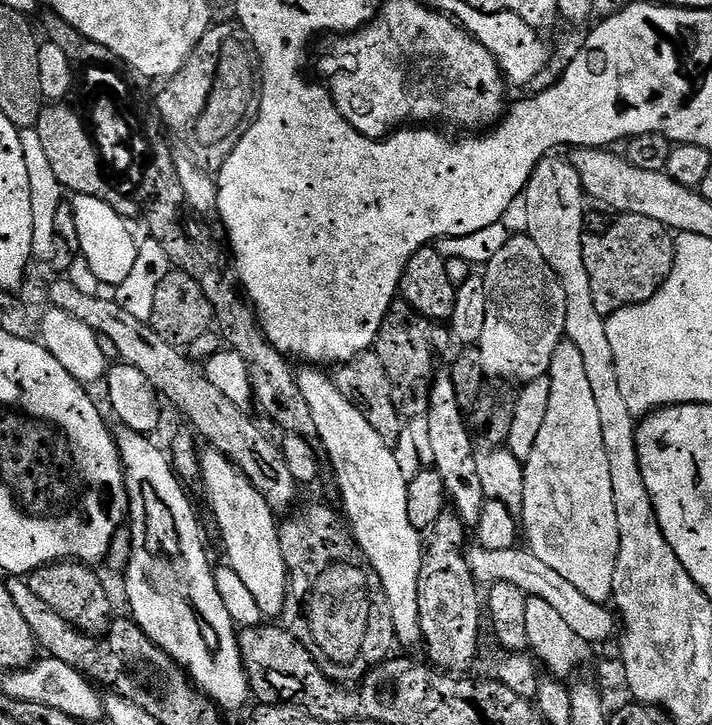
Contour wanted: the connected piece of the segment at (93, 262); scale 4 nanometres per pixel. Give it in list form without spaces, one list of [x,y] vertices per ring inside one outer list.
[[[75,195],[73,201],[74,230],[78,236],[79,253],[88,262],[101,285],[119,287],[133,270],[139,248],[127,226],[129,223],[101,199],[90,195]]]

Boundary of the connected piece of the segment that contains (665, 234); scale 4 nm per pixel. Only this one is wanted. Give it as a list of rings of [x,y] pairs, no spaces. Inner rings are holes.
[[[620,214],[611,221],[604,234],[582,238],[582,262],[586,262],[586,274],[590,274],[590,294],[594,294],[594,306],[605,318],[631,304],[641,304],[666,282],[672,269],[676,241],[673,233],[654,218]]]

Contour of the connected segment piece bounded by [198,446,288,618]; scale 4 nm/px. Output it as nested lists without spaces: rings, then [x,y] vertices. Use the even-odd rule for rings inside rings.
[[[208,446],[199,453],[200,466],[198,469],[199,483],[204,483],[204,496],[208,499],[208,508],[212,511],[212,516],[216,519],[216,524],[220,527],[220,540],[224,543],[224,552],[228,555],[226,564],[237,572],[242,578],[243,585],[250,590],[251,597],[258,602],[258,609],[264,618],[270,616],[279,617],[284,611],[286,594],[288,593],[288,571],[284,565],[284,555],[280,549],[280,529],[278,527],[278,516],[266,498],[254,490],[251,482],[241,474],[220,453]]]

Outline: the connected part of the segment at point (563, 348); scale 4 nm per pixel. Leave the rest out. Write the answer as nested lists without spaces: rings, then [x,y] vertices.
[[[562,342],[550,358],[548,371],[550,402],[546,406],[546,422],[538,430],[534,448],[530,450],[524,465],[524,489],[518,520],[522,525],[522,536],[528,539],[526,548],[541,562],[580,590],[586,598],[603,605],[612,600],[614,566],[618,556],[618,518],[614,514],[614,496],[610,490],[610,466],[606,462],[606,448],[602,446],[602,428],[598,423],[598,406],[586,379],[586,368],[582,354],[573,344]]]

